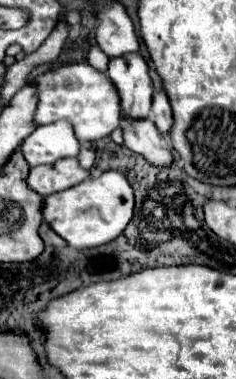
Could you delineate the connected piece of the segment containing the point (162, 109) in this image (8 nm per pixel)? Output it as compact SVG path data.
M158 89L152 97L152 121L162 133L170 131L172 127L172 111L170 111L170 103L164 89Z

